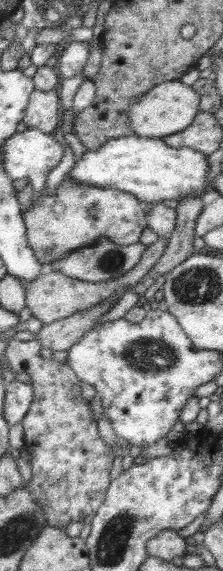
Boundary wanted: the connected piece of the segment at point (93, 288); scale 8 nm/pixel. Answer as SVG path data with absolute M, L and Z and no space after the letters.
M159 238L156 243L148 246L140 262L124 276L114 278L109 281L98 283L80 282L79 280L68 278L58 271L46 269L35 281L22 282L26 291L26 306L32 311L32 316L38 318L44 324L65 319L70 315L94 308L113 300L114 305L122 298L126 291L134 290L134 287L156 266L160 257L167 247L167 240Z

